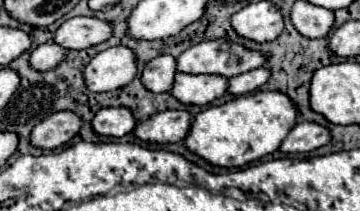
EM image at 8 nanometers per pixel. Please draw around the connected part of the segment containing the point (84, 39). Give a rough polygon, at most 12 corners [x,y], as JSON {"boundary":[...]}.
{"boundary":[[72,17],[54,41],[86,49],[112,35],[112,21]]}

